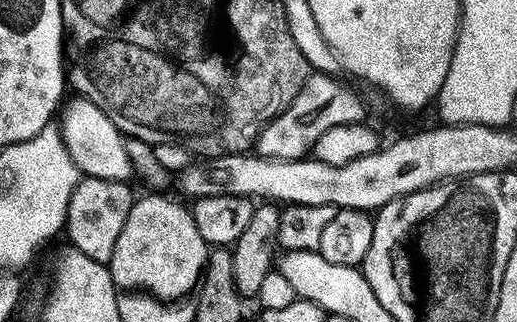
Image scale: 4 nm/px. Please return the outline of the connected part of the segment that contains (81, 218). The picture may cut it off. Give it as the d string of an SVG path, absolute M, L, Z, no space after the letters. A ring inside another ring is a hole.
M83 176L73 190L67 207L65 236L68 236L70 247L81 250L81 254L89 254L97 262L110 265L113 246L117 246L117 238L121 234L121 226L125 226L125 218L129 218L129 210L133 203L130 183L121 180L106 180Z

